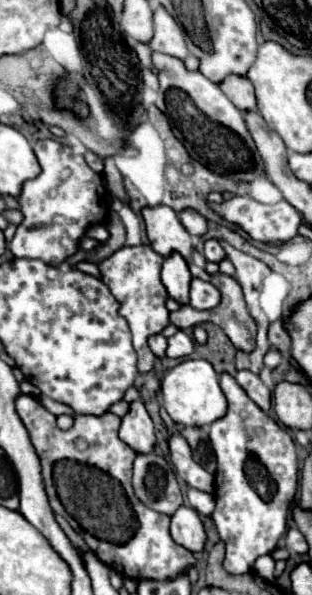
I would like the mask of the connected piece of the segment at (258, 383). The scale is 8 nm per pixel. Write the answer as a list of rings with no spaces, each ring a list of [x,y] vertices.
[[[239,371],[235,375],[237,383],[245,389],[245,393],[267,413],[271,409],[271,391],[267,389],[267,385],[259,379],[259,375],[251,373],[251,371]]]

